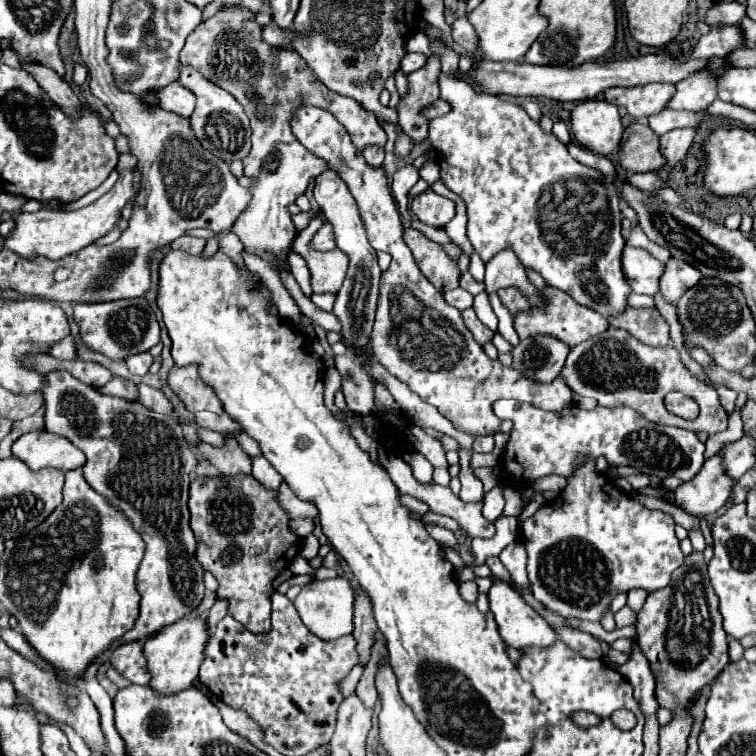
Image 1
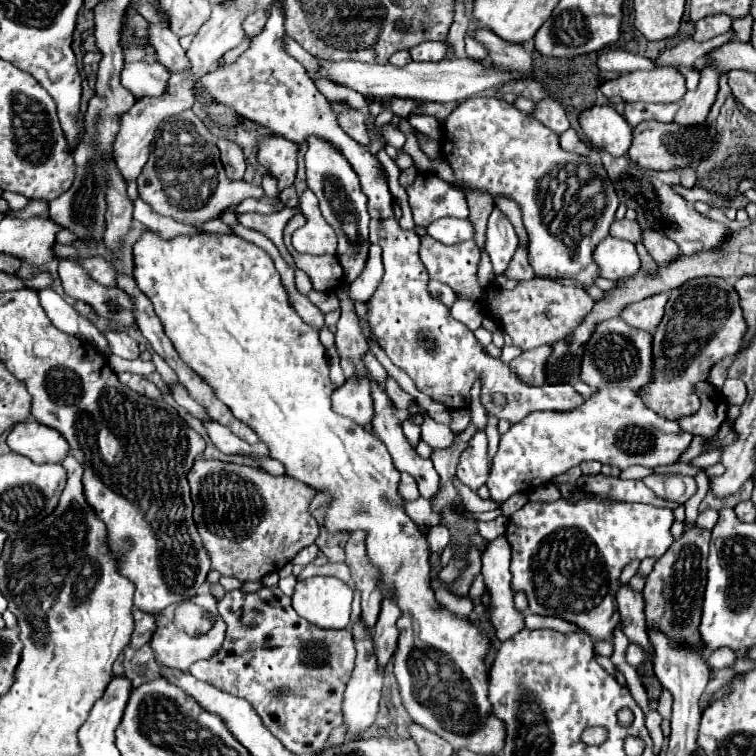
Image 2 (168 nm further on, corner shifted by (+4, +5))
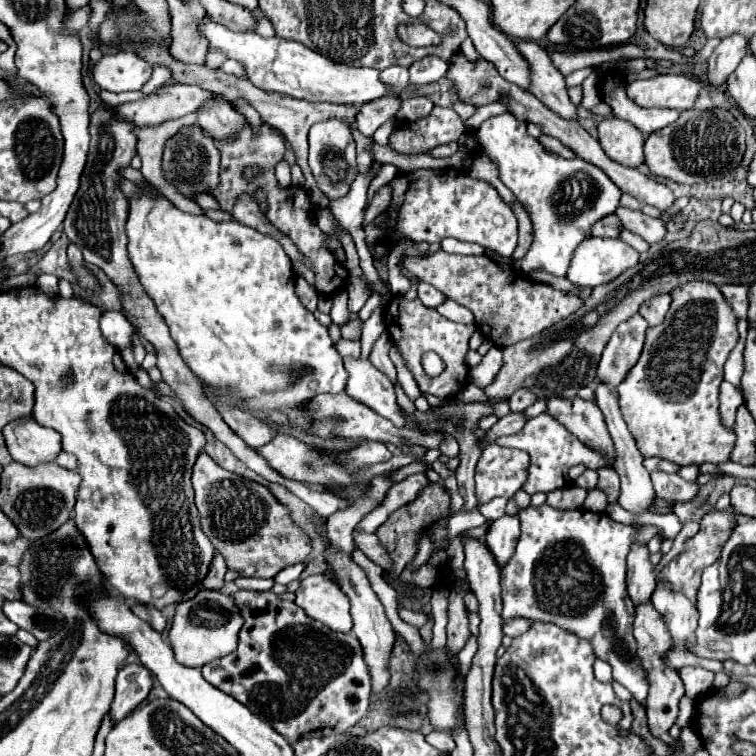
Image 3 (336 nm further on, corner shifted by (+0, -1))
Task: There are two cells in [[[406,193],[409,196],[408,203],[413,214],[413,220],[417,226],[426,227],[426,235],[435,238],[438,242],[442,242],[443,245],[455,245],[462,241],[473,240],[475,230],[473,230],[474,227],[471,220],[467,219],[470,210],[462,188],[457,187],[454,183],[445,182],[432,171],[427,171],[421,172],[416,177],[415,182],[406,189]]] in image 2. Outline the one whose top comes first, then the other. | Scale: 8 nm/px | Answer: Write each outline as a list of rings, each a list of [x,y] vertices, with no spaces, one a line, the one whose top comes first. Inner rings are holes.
[[[432,171],[421,172],[406,189],[413,220],[420,227],[444,217],[467,219],[469,206],[462,188],[447,183]]]
[[[444,217],[434,220],[426,227],[426,235],[442,242],[443,245],[455,245],[462,241],[473,240],[475,230],[469,219],[459,219],[455,217]]]

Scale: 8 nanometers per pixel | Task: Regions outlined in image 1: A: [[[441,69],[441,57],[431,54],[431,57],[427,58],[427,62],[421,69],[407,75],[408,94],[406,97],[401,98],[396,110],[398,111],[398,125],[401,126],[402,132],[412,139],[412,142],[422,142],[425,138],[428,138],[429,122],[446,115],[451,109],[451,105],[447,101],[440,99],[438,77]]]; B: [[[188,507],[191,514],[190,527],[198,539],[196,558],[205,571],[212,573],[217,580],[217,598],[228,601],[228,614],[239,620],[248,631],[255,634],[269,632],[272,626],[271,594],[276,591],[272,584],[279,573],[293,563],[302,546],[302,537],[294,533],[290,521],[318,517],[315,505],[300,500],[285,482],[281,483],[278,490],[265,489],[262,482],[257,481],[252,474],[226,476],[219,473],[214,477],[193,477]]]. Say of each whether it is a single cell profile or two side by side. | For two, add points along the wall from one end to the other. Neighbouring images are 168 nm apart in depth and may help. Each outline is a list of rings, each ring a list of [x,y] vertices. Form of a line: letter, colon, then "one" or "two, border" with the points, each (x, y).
A: two, border (439, 99), (437, 98), (421, 110), (421, 113), (429, 121)
B: two, border (278, 490), (278, 502), (292, 519)

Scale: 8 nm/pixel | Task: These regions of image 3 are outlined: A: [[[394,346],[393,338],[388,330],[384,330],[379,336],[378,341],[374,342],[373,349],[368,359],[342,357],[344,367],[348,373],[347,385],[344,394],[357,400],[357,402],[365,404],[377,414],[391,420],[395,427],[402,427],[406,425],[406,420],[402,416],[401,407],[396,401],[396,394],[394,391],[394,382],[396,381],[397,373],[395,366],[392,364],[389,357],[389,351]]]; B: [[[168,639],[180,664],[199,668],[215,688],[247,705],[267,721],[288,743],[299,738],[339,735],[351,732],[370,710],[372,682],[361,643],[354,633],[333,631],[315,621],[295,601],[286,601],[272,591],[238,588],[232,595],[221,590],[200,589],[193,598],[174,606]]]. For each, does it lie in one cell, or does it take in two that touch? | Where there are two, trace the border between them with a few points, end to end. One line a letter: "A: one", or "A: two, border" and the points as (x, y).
A: two, border (367, 359), (380, 371), (393, 382)
B: two, border (232, 594), (234, 604), (243, 618), (236, 647), (199, 668)

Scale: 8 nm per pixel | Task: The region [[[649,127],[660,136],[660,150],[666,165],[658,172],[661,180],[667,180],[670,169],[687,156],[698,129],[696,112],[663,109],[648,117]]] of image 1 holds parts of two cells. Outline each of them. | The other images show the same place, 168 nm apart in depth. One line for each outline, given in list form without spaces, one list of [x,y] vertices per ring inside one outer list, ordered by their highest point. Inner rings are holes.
[[[663,109],[659,114],[648,117],[649,127],[657,136],[663,136],[676,128],[697,125],[696,112],[688,110]]]
[[[698,125],[676,128],[660,136],[660,150],[666,159],[666,165],[658,172],[661,180],[667,180],[670,169],[687,156],[697,129]]]

